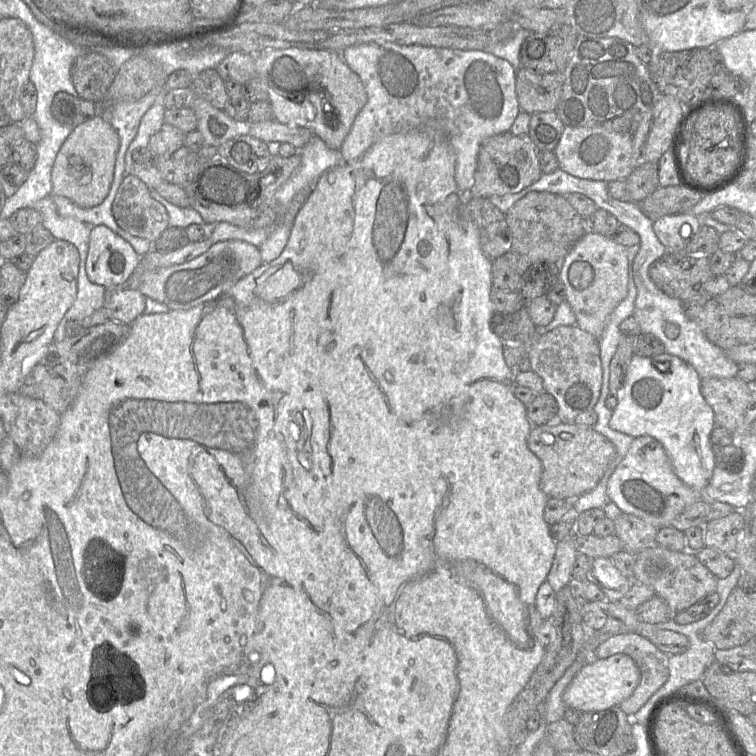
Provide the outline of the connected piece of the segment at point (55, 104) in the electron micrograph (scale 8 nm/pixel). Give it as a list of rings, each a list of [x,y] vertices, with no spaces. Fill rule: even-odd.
[[[58,92],[51,104],[51,115],[60,124],[75,128],[96,116],[96,103]]]

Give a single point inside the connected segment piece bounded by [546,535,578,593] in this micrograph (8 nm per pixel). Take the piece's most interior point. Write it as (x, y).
(560, 574)

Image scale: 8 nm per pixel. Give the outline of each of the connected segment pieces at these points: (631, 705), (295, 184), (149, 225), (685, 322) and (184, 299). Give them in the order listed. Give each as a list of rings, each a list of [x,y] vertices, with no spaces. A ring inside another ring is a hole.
[[[636,633],[610,636],[600,642],[595,649],[595,656],[598,659],[605,659],[618,653],[630,656],[635,661],[640,670],[639,684],[633,691],[632,695],[619,705],[619,708],[627,716],[633,716],[668,680],[669,656],[666,653],[660,651],[649,639]]]
[[[312,136],[311,139],[308,141],[308,143],[307,143],[303,148],[298,149],[298,153],[299,153],[299,155],[300,155],[300,157],[301,157],[301,162],[300,162],[299,167],[292,173],[292,175],[290,176],[290,178],[289,178],[286,182],[284,182],[284,183],[277,189],[276,194],[275,194],[275,198],[276,198],[276,200],[277,200],[278,206],[281,208],[281,215],[282,215],[283,210],[284,210],[285,207],[290,203],[290,201],[292,200],[292,198],[294,197],[294,195],[295,195],[296,193],[298,193],[301,189],[303,189],[303,191],[305,190],[305,194],[304,194],[304,197],[305,197],[305,198],[304,198],[303,202],[301,202],[299,208],[297,209],[297,211],[296,211],[296,213],[295,213],[295,216],[294,216],[294,218],[293,218],[293,220],[292,220],[292,222],[291,222],[290,230],[291,230],[291,228],[292,228],[293,222],[294,222],[294,220],[295,220],[295,217],[296,217],[296,215],[297,215],[299,209],[300,209],[301,206],[304,204],[304,202],[305,202],[305,200],[307,199],[307,197],[309,196],[309,194],[311,193],[311,191],[312,191],[313,187],[315,186],[315,183],[316,183],[317,179],[319,178],[319,176],[320,176],[321,174],[323,174],[325,171],[327,171],[327,170],[329,170],[329,169],[331,169],[331,168],[333,168],[333,167],[336,167],[336,166],[340,165],[340,164],[343,162],[343,159],[342,159],[342,157],[341,157],[340,151],[339,151],[339,150],[334,150],[334,149],[329,148],[329,147],[328,147],[319,137],[317,137],[317,136]]]
[[[131,174],[119,186],[112,214],[122,230],[152,243],[169,227],[166,208],[151,197],[150,189],[142,180]]]
[[[557,168],[549,174],[543,173],[535,183],[520,192],[493,195],[488,199],[500,211],[506,213],[515,202],[533,191],[547,191],[561,195],[577,192],[590,198],[598,208],[614,215],[620,224],[628,226],[640,237],[639,250],[632,263],[632,274],[637,289],[632,317],[637,321],[641,332],[657,337],[663,343],[666,353],[677,356],[692,366],[701,379],[737,377],[738,364],[727,356],[726,351],[708,340],[701,328],[686,314],[684,303],[666,295],[651,280],[648,273],[650,265],[667,252],[653,230],[653,221],[645,216],[637,203],[612,198],[607,186],[605,181],[578,178]]]
[[[240,240],[222,241],[213,244],[205,253],[191,261],[145,272],[137,290],[146,298],[165,304],[170,310],[187,310],[218,298],[262,263],[260,251],[254,245]]]

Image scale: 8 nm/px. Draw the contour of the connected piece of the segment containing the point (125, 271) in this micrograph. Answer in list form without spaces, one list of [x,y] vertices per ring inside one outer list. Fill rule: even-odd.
[[[91,228],[86,273],[92,283],[113,290],[127,282],[140,261],[133,247],[109,228]]]

